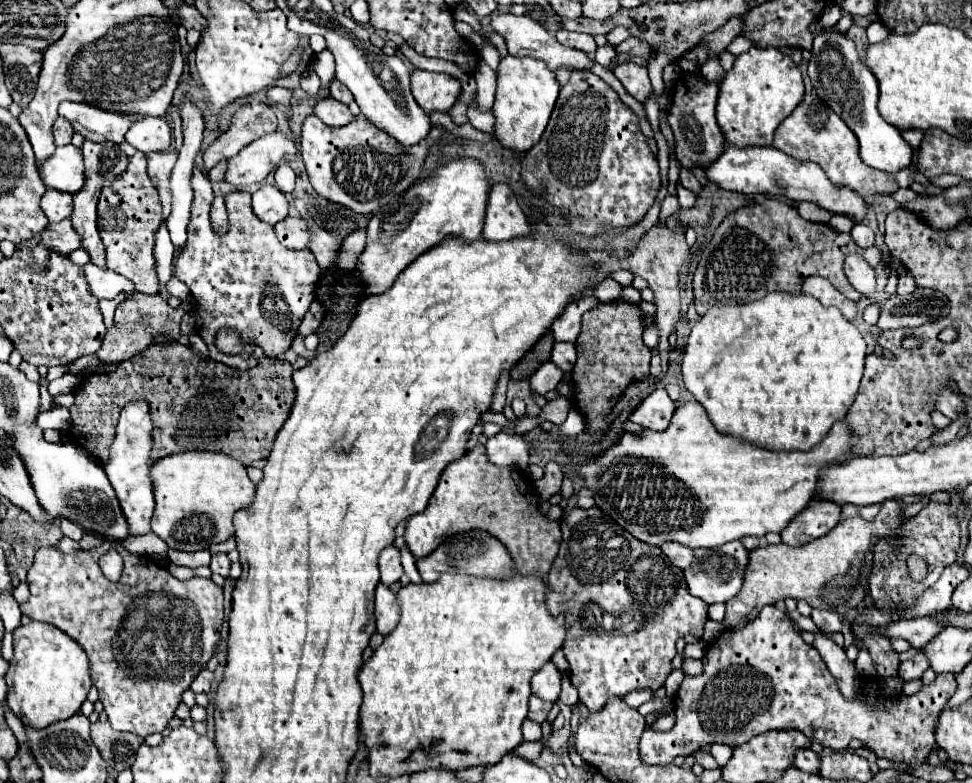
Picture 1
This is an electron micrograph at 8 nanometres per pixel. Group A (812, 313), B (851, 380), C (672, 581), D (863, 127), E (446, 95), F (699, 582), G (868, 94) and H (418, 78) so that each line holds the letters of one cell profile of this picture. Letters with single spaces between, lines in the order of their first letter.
A B
C
D G
E H
F

